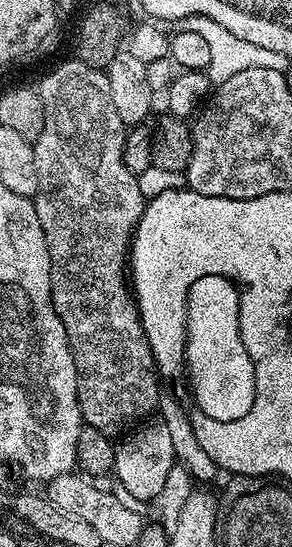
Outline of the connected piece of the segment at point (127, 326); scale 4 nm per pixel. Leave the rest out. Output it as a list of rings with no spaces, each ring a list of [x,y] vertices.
[[[70,58],[41,78],[38,91],[44,107],[44,125],[42,134],[38,134],[32,146],[34,166],[38,166],[38,190],[34,203],[38,222],[42,222],[46,250],[50,254],[54,310],[58,318],[62,318],[62,326],[66,326],[72,347],[80,418],[87,427],[97,428],[99,432],[123,433],[127,424],[135,425],[148,418],[143,416],[155,413],[162,399],[162,380],[156,371],[126,275],[132,234],[142,218],[146,201],[138,176],[127,168],[124,161],[126,125],[122,118],[118,118],[118,110],[114,107],[107,71]]]

